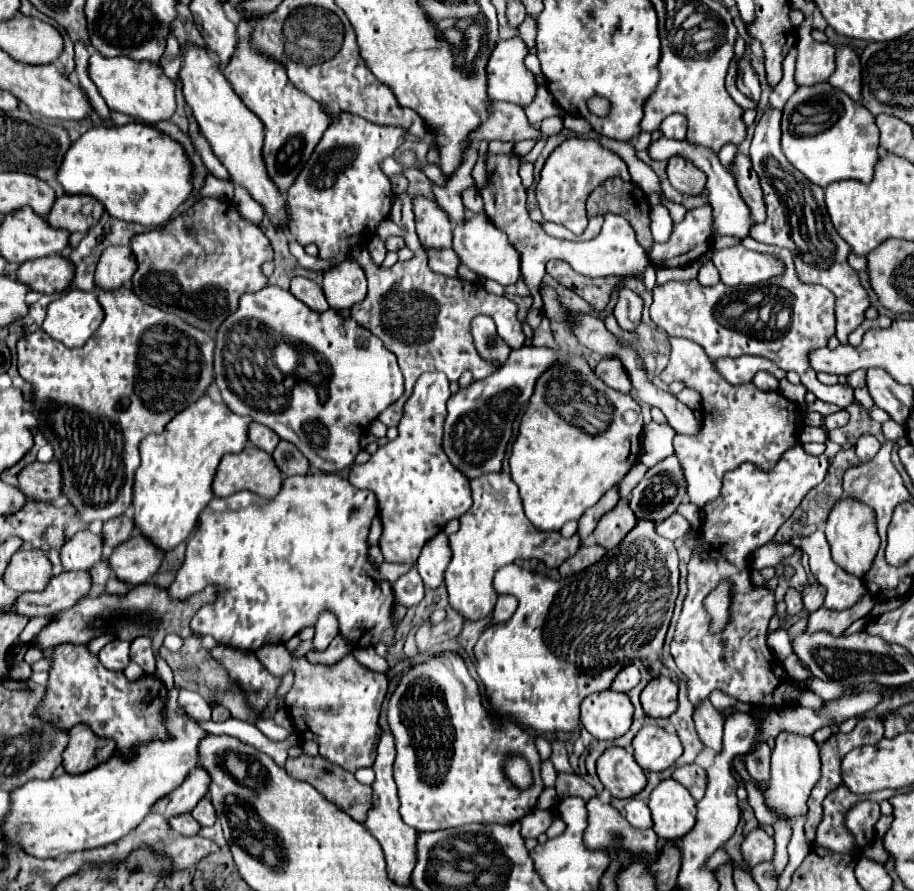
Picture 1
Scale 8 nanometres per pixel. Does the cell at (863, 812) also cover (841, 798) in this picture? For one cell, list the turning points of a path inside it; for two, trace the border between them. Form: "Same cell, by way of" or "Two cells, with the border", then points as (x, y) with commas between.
Two cells, with the border (860, 851), (855, 844), (854, 834), (847, 828), (847, 814), (864, 800), (879, 804)

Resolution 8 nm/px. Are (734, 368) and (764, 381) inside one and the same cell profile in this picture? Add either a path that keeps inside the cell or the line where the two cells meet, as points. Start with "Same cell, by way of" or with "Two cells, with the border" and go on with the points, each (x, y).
Two cells, with the border (752, 382), (752, 379), (754, 378), (756, 373), (760, 371), (768, 372), (775, 376), (778, 380), (780, 380)

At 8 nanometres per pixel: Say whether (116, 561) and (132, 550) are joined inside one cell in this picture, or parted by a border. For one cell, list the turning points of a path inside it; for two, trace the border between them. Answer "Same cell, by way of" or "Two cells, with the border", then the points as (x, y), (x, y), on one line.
Same cell, by way of (123, 553)

